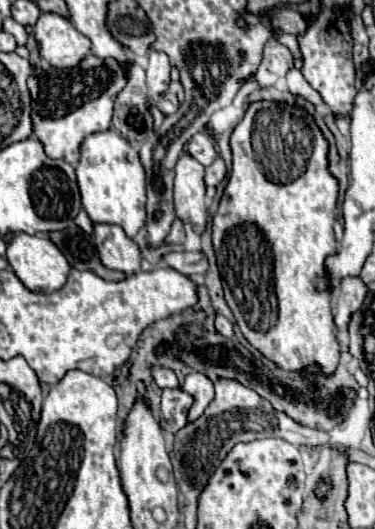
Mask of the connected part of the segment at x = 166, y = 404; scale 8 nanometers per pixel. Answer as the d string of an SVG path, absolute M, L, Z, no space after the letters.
M184 390L162 392L162 426L166 432L176 432L188 422L188 410L192 408L192 396Z

